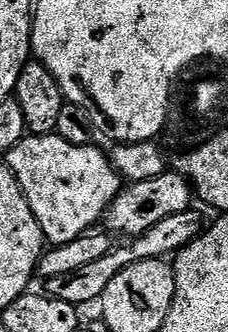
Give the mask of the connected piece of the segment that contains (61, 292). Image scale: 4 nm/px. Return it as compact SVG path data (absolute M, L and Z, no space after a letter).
M191 209L184 213L176 213L176 217L168 217L144 234L137 236L138 253L135 255L130 247L122 247L119 251L118 248L111 249L100 261L92 261L92 265L84 265L84 269L76 269L72 273L60 273L60 277L45 280L45 294L56 301L68 301L68 305L79 309L85 308L85 303L97 304L102 298L104 289L108 289L112 277L116 277L116 273L136 262L136 255L138 259L166 259L183 251L192 240L198 238L204 229L204 222L202 223L202 217L196 211Z

